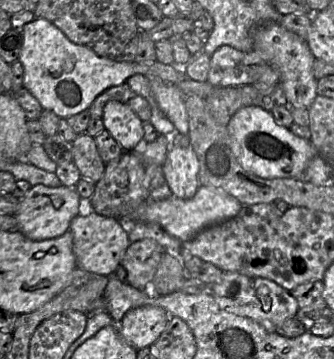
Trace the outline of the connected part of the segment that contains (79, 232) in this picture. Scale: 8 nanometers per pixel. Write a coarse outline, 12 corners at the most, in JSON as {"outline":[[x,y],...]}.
{"outline":[[72,219],[77,268],[114,274],[131,244],[119,219]]}

